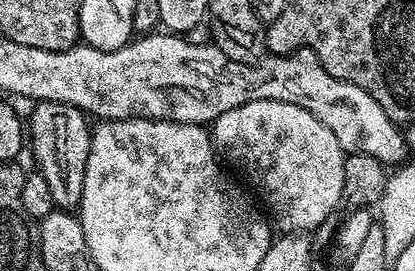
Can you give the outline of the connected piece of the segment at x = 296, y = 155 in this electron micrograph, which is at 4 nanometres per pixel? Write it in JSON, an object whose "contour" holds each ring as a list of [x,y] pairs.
{"contour":[[[255,100],[239,108],[231,108],[231,112],[223,112],[223,116],[219,116],[211,124],[211,137],[216,153],[226,163],[229,161],[231,165],[238,166],[249,177],[248,185],[254,191],[261,190],[265,197],[264,205],[267,210],[269,205],[268,213],[278,231],[310,232],[336,206],[342,205],[343,164],[346,153],[341,149],[339,140],[335,140],[331,128],[315,120],[311,112],[279,100]]]}

